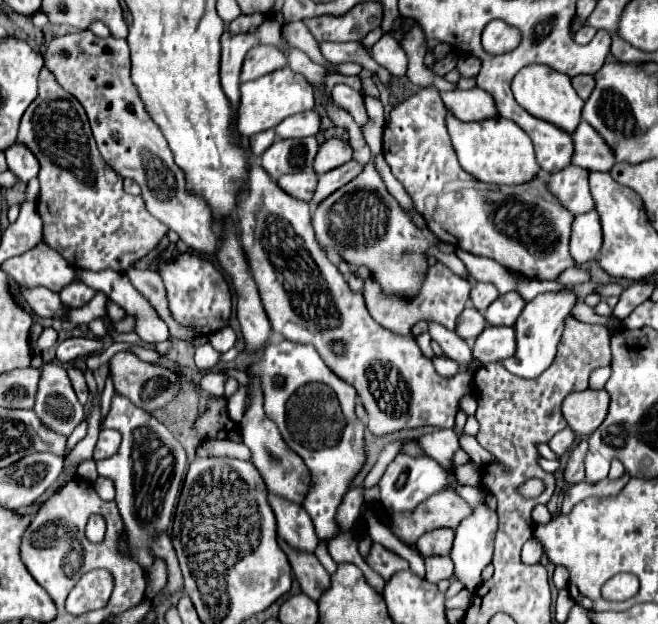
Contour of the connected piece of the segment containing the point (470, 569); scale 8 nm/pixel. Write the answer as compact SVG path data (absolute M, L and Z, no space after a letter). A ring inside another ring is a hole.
M484 500L456 528L456 538L454 538L454 548L450 552L450 558L454 562L454 574L470 592L474 592L476 586L480 586L480 582L482 582L480 574L492 562L492 544L494 544L496 530L498 530L498 516L494 510L488 508L488 504Z

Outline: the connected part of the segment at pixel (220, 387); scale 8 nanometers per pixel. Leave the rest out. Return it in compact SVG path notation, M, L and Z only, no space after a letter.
M204 372L200 384L206 392L210 392L214 396L222 396L224 394L224 380L226 380L226 376L220 372Z

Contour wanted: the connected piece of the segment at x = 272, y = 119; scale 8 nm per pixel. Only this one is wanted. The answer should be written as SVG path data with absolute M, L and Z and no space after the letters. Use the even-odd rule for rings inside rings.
M280 68L272 74L266 74L258 80L252 82L244 82L240 86L240 104L238 104L238 132L242 136L252 136L264 130L270 130L274 126L278 126L284 118L298 114L298 112L306 112L314 108L314 92L310 82L298 74L292 72L290 68Z

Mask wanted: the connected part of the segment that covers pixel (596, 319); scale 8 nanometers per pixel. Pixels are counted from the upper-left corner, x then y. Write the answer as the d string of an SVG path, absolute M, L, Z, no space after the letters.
M582 300L576 302L576 306L572 308L572 316L580 322L588 322L588 324L604 324L606 326L606 316L598 316L590 306L586 306Z

